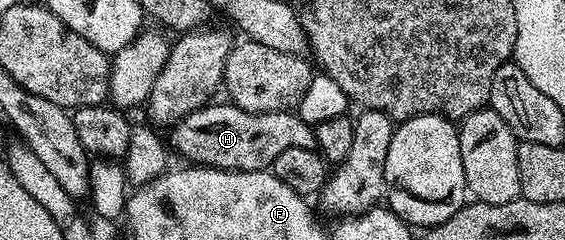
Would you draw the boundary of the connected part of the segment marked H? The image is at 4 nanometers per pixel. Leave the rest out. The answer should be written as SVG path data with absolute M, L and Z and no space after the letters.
M208 104L173 126L170 145L188 163L215 166L218 170L266 170L288 148L316 149L315 127L305 124L298 113L245 112L233 104Z

